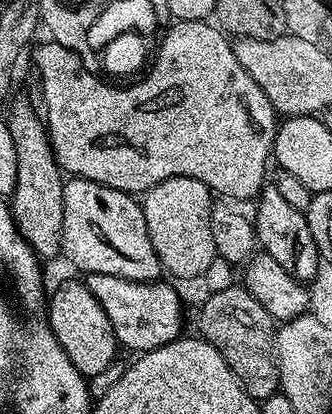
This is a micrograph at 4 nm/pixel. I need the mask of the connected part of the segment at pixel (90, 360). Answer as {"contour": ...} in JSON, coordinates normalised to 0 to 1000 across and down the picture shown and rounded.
{"contour":[[[250,679],[232,684],[184,684],[142,722],[142,778],[178,833],[190,833],[190,853],[214,862],[214,882],[238,891],[259,911],[304,901],[355,865],[358,831],[334,775],[322,775],[322,756],[310,756],[310,737],[286,727],[286,708]]]}

